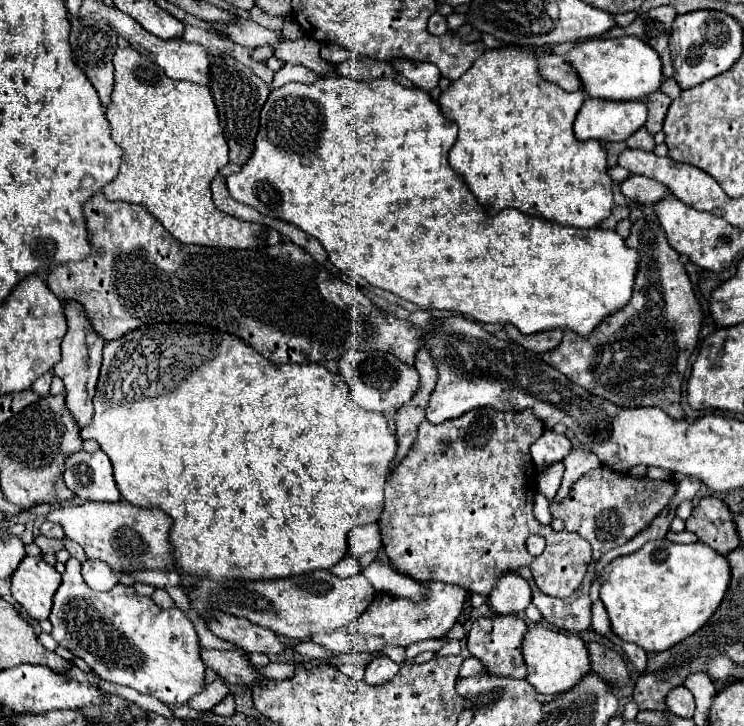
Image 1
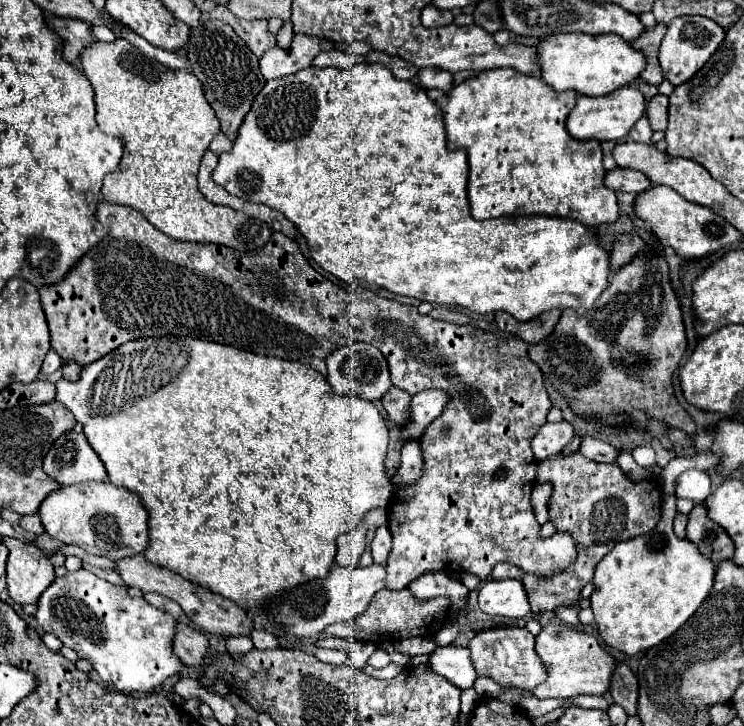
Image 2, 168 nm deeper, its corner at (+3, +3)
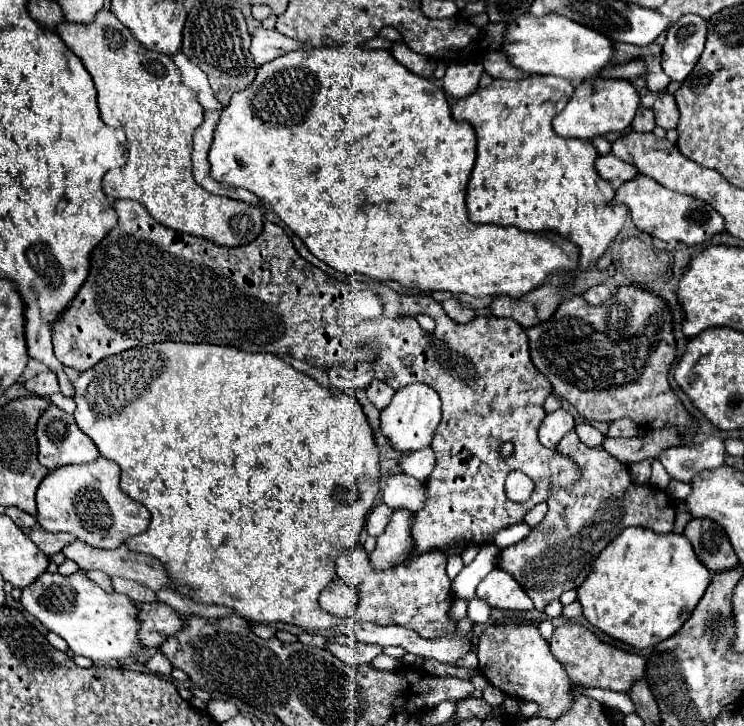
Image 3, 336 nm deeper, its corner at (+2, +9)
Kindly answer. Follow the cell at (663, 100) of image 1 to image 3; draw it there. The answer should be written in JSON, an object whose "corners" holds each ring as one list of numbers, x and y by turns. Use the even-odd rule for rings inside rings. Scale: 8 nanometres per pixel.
{"corners":[[660,93,652,109,654,109,654,115,656,115,656,125,660,125,666,131,676,127,676,123,678,123,678,107,676,107,674,95]]}

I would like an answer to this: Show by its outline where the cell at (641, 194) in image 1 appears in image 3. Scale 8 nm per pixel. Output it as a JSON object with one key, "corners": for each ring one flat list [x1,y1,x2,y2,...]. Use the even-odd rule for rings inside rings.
{"corners":[[614,155,598,157,598,167,596,169,598,169,602,179,612,181,612,183,626,183,626,181,630,181,630,179,634,179,638,175,634,165,628,165,624,161,616,159]]}

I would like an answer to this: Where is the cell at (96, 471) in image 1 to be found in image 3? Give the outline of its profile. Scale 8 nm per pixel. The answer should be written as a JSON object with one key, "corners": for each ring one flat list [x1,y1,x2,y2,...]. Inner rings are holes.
{"corners":[[50,405,50,409,40,417,40,423,36,425,36,437,38,437,38,461,48,469,54,471,64,465,80,465,80,463,94,463,96,457,100,457,96,445,90,441,88,435,84,435,78,427,72,415,64,413,62,409]]}

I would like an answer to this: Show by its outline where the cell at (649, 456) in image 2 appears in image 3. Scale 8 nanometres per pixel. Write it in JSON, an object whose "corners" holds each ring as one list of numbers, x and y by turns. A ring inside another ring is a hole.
{"corners":[[718,437,706,439,698,447,670,447,660,453,660,463,668,475,682,483,692,483,692,479,704,469,716,469,724,463,724,443]]}

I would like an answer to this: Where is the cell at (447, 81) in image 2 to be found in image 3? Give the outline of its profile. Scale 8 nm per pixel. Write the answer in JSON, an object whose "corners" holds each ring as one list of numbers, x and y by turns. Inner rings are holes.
{"corners":[[472,59,456,61,446,67,444,73,444,91,452,97,464,97,472,93,478,87,478,79,482,75,484,67,482,63,476,63]]}

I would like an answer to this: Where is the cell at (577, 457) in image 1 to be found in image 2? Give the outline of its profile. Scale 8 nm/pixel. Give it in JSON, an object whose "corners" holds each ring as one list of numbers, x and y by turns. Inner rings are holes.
{"corners":[[583,437,579,451,597,463,615,463,615,457,619,455,619,449,595,437]]}

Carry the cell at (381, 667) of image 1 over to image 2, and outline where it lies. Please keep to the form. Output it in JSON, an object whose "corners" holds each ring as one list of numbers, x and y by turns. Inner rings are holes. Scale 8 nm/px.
{"corners":[[377,649,377,651,369,657,369,661,367,661,367,665,377,667,377,669,381,669,381,667,385,667,385,665,389,665,389,663,391,663,391,659,389,659,389,655,387,655,385,649]]}

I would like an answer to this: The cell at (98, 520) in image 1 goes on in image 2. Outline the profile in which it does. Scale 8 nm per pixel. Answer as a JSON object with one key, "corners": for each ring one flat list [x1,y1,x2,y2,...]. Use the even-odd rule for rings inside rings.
{"corners":[[79,483,63,485,39,507,39,517,45,533,67,545,77,545,87,553,107,559,121,559,143,553,147,549,147,511,135,493,115,487,113,483]]}

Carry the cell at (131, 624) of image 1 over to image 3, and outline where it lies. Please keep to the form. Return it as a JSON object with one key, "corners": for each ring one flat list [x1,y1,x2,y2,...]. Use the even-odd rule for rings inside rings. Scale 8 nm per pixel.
{"corners":[[44,573,36,583,28,585,22,589,20,597,22,607,34,615,44,627,48,627,52,633,60,635,72,649,74,655,84,655,92,659,96,665,110,665,110,661,126,661,126,659,136,659,144,653,144,645,140,643,140,607,122,593,106,593,102,591,94,581,90,581,84,573,74,573,74,575,60,575,60,573]]}

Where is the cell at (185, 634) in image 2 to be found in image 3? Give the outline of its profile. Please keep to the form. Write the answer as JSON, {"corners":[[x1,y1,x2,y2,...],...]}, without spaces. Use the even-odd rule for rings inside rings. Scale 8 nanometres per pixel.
{"corners":[[138,603,140,605,140,637,146,647,160,647,166,639,184,629,184,619,166,603]]}

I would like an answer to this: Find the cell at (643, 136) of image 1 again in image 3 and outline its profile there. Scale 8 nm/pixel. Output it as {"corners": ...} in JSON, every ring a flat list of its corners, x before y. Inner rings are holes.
{"corners":[[638,107,636,117,634,117,634,121,632,121,632,131,652,131,654,127,656,127,656,123,654,123,654,113,652,113,652,109]]}

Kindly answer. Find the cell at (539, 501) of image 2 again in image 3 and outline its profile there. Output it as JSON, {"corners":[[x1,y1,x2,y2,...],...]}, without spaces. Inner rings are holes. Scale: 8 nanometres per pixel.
{"corners":[[538,503,538,505,526,515,526,523,528,523,530,527,536,527,536,525,544,519,544,515,546,515,546,503]]}

